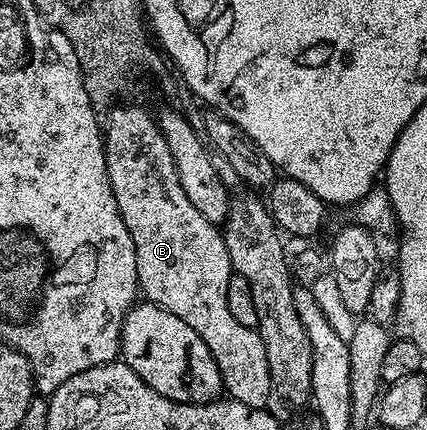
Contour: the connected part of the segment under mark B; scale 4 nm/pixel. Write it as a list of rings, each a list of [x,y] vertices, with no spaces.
[[[118,106],[110,111],[111,119],[105,122],[107,171],[121,220],[125,220],[125,228],[129,228],[129,236],[133,236],[142,297],[165,308],[165,312],[173,312],[173,316],[181,316],[181,320],[185,320],[185,324],[189,324],[189,328],[193,328],[193,332],[205,340],[209,352],[213,352],[224,391],[234,401],[254,410],[262,410],[268,405],[267,401],[270,403],[273,398],[269,360],[265,356],[265,344],[261,344],[258,329],[245,328],[245,324],[240,324],[233,317],[233,312],[229,312],[227,297],[233,271],[224,235],[220,227],[205,220],[205,216],[193,208],[189,196],[185,196],[185,188],[181,188],[177,176],[177,164],[173,164],[169,144],[153,114],[139,106]]]

